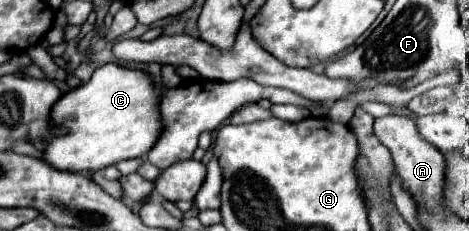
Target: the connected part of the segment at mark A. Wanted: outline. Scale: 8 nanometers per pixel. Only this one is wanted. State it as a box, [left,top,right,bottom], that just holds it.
[375,114,445,208]

